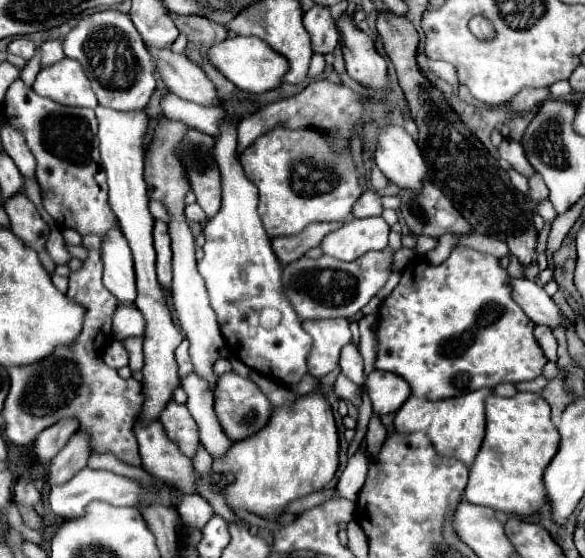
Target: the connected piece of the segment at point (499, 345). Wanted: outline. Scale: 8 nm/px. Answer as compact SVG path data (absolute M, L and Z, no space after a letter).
M457 246L453 248L451 256L439 264L439 266L429 266L425 260L413 260L401 276L401 282L397 284L397 288L383 300L381 308L379 308L379 316L377 316L377 358L375 358L375 368L377 370L385 370L385 372L393 372L397 376L401 376L409 386L411 386L411 394L415 394L421 400L445 400L445 398L453 398L459 394L467 394L479 388L495 388L501 382L523 382L523 380L533 380L537 376L541 376L543 366L547 364L547 358L543 354L543 350L539 348L539 344L533 338L533 328L535 324L527 318L527 314L523 314L523 310L519 310L519 306L515 306L513 298L511 298L511 284L509 284L509 274L505 268L501 268L497 258L491 258L483 252L471 250L471 248L463 248Z

